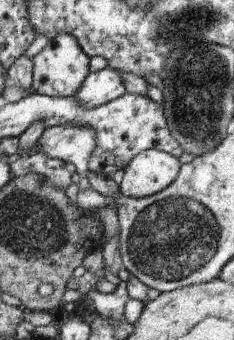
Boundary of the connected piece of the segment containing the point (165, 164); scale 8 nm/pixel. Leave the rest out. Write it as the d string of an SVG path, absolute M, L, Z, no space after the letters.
M157 148L142 151L124 170L120 188L129 197L149 197L167 189L181 170L178 157L168 151Z

